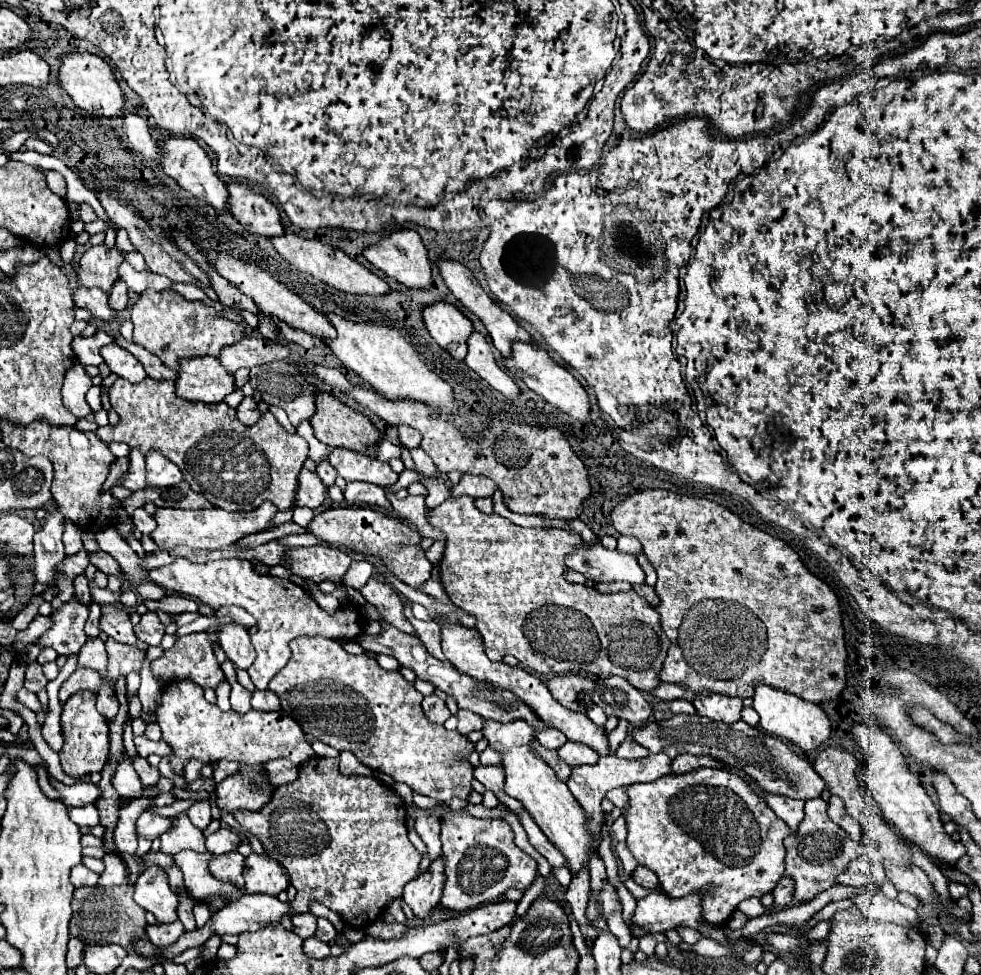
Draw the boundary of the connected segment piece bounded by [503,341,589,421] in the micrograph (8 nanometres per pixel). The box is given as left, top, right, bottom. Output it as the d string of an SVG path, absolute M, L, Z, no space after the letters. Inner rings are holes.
M513 341L511 345L511 355L503 359L507 371L511 371L517 379L521 379L531 391L535 391L537 395L541 395L547 403L551 403L553 407L561 409L563 413L579 419L579 421L587 421L589 419L589 397L587 391L581 387L581 383L571 375L571 371L567 371L563 365L555 363L549 353L545 349L541 349L535 341L531 343L523 343L523 341Z

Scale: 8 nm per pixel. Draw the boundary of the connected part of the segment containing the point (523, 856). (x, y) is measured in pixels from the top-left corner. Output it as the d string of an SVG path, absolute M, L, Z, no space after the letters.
M463 811L447 813L441 819L441 843L445 861L445 887L441 905L453 911L471 911L479 905L499 901L503 891L525 891L537 877L537 863L513 841L505 819L477 819Z

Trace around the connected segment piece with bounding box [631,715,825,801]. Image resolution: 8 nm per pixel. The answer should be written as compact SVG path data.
M673 715L669 719L649 721L647 725L637 727L631 733L631 739L649 749L651 753L667 753L671 761L681 753L711 755L729 765L731 769L749 775L765 793L807 801L819 797L821 791L825 789L825 783L815 773L811 763L797 757L779 737L767 735L761 729L753 729L745 721L727 725L721 721L711 721L701 715Z

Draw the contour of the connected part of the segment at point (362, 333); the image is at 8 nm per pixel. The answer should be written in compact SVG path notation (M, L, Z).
M325 313L329 323L335 325L337 337L325 339L331 353L347 367L353 369L365 383L371 383L373 389L387 399L413 399L427 403L433 407L433 417L445 417L447 413L453 415L457 409L453 389L433 371L425 367L419 359L417 351L405 341L405 337L397 329L387 329L385 325L373 323L355 323L335 313Z

